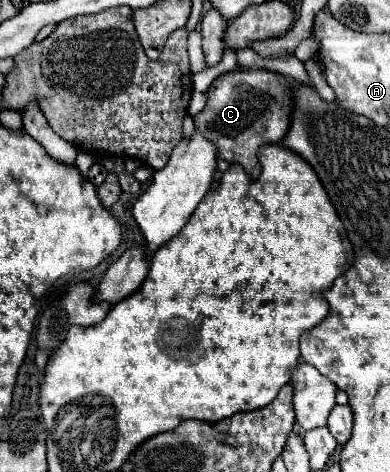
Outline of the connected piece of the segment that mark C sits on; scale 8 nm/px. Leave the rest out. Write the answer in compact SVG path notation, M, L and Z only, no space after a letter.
M230 71L216 79L208 89L208 103L202 113L194 117L198 131L202 131L210 141L218 145L220 159L228 163L240 163L252 181L260 175L260 165L256 159L258 149L270 143L270 117L276 117L276 143L286 135L290 115L290 81L272 71Z

